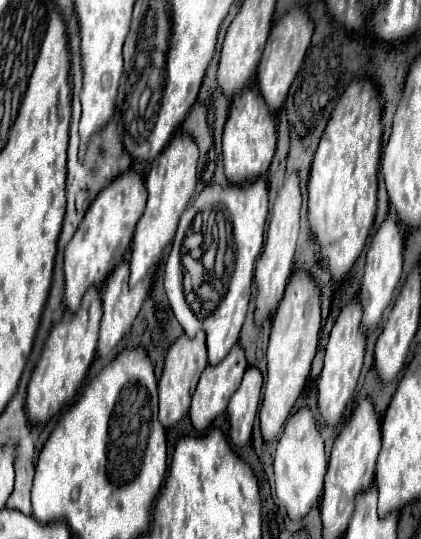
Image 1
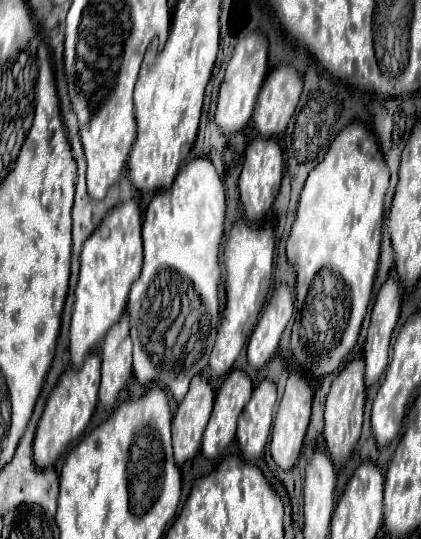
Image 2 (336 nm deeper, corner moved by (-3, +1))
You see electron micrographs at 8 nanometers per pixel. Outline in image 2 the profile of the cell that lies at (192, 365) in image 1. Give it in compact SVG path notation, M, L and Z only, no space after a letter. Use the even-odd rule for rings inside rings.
M194 376L186 398L180 402L172 420L174 462L182 466L192 460L202 444L202 434L214 406L214 390L204 376Z

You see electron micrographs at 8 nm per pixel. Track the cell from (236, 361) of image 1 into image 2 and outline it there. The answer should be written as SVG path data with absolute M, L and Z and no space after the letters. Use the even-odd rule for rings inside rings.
M242 370L230 372L224 380L222 388L216 394L214 410L202 440L202 454L206 460L216 460L234 440L238 416L248 404L252 390L252 380Z

